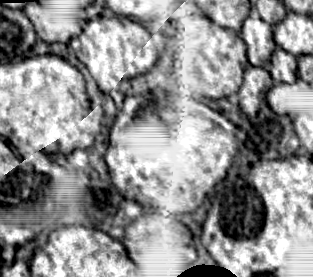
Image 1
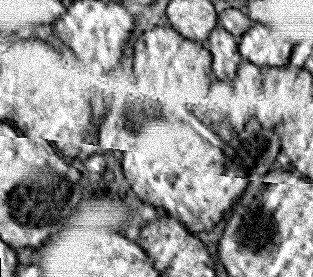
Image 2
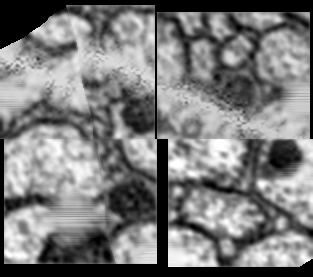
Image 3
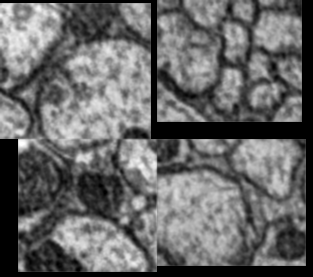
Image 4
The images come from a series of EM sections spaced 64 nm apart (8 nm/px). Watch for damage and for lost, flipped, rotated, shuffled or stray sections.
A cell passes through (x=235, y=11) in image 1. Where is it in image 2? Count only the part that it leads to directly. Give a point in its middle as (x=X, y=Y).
(x=191, y=14)

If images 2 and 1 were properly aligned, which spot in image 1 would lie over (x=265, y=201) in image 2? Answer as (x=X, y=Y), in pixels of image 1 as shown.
(x=249, y=182)

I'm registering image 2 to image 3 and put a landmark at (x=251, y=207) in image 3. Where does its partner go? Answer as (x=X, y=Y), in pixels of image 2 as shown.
(x=206, y=260)

